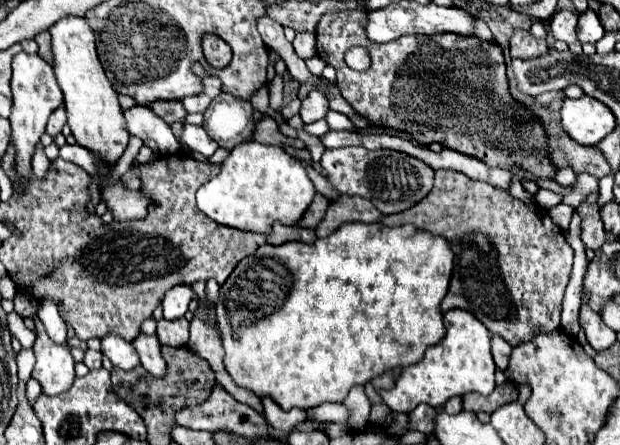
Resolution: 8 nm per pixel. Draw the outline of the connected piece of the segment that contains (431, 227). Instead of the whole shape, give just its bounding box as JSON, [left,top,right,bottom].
[381,169,573,347]

